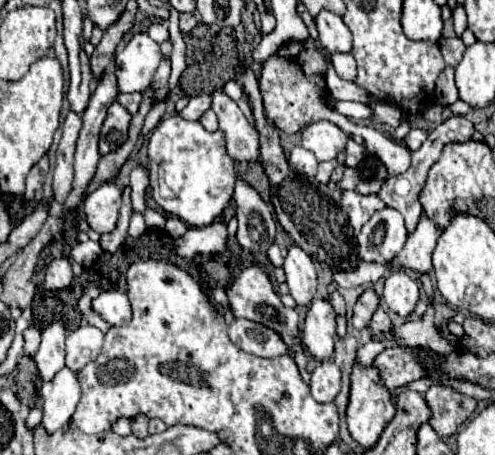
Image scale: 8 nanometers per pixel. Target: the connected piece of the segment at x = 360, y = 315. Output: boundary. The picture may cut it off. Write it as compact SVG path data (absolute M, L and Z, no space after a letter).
M370 287L358 297L358 301L354 305L354 313L352 313L352 325L356 329L366 329L368 327L374 311L378 309L378 301L380 301L378 295Z

